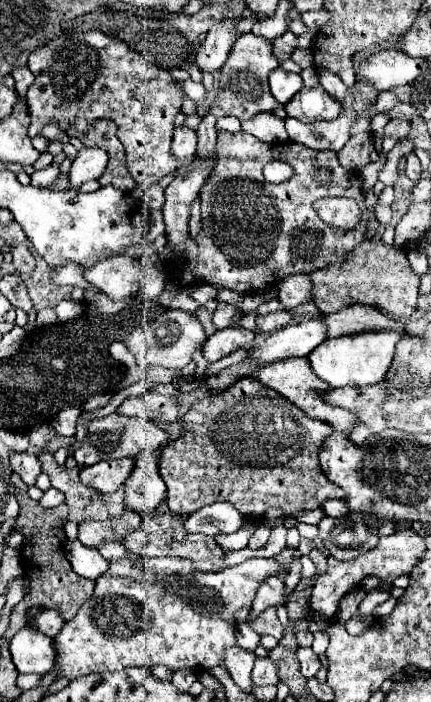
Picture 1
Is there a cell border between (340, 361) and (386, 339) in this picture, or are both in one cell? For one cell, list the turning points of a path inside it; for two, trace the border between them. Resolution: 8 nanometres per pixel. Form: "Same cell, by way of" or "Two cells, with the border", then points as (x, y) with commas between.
Same cell, by way of (363, 356)

